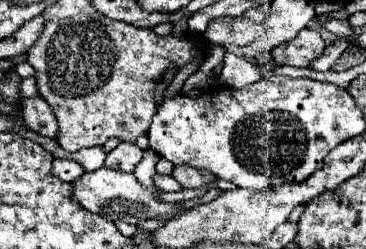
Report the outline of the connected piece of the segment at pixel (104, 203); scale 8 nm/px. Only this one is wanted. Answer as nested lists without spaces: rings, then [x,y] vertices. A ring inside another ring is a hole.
[[[98,168],[94,172],[84,172],[78,180],[72,182],[72,194],[70,194],[80,206],[84,206],[88,212],[92,214],[100,214],[110,222],[116,220],[124,220],[128,224],[140,224],[148,218],[158,218],[158,216],[166,216],[172,218],[178,212],[176,204],[164,204],[158,202],[154,196],[154,190],[146,190],[138,184],[138,180],[132,174],[126,172],[116,172],[110,168]]]

